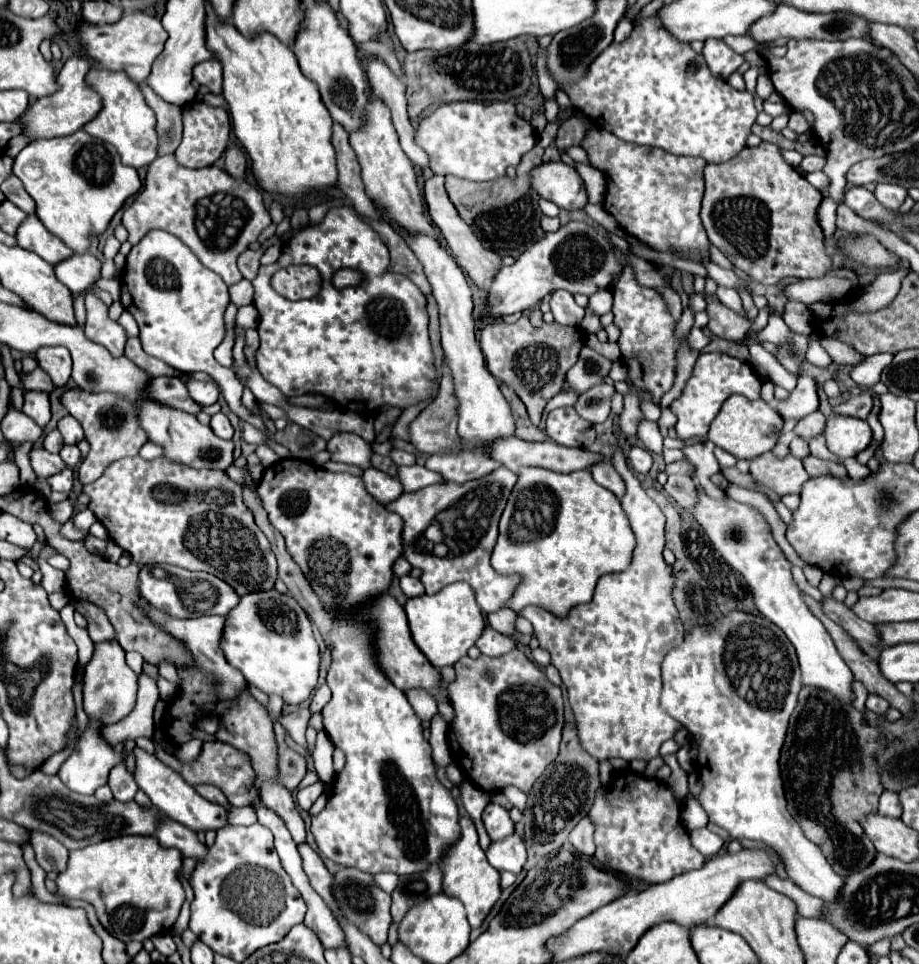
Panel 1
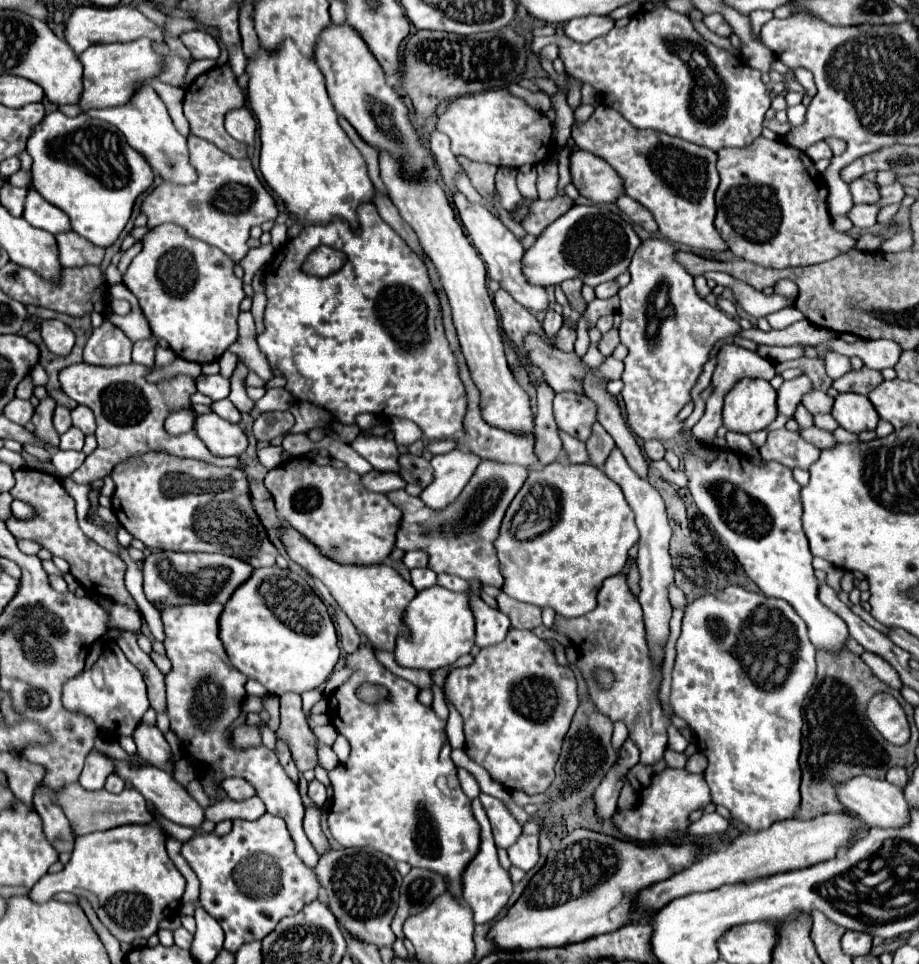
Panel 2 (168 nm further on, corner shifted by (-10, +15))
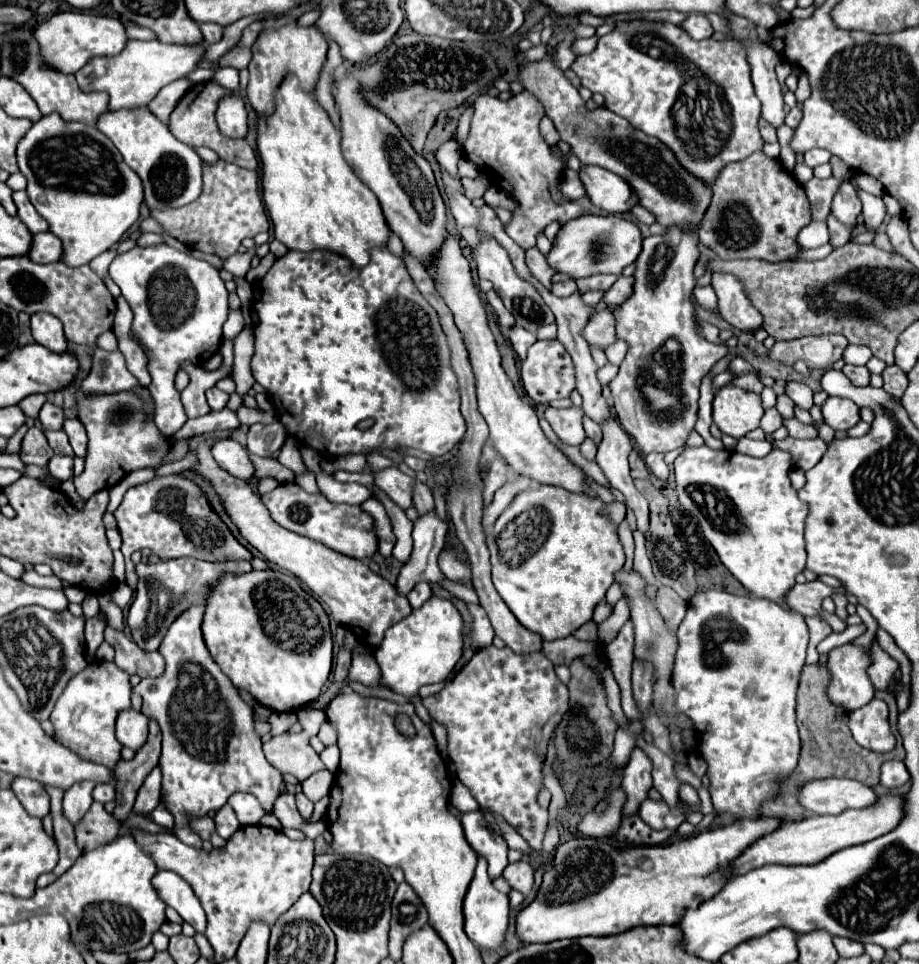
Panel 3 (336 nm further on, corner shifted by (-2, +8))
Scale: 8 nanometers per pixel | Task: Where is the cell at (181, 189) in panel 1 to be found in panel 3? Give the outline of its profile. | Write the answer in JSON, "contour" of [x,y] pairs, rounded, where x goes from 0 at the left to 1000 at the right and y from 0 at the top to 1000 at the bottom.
{"contour":[[[239,165],[235,169],[222,169],[220,188],[220,200],[211,211],[174,219],[165,217],[163,225],[168,225],[176,238],[185,246],[194,248],[200,256],[248,269],[250,265],[259,262],[266,246],[281,244],[285,238],[294,235],[283,202],[283,186],[279,177],[270,177]]]}

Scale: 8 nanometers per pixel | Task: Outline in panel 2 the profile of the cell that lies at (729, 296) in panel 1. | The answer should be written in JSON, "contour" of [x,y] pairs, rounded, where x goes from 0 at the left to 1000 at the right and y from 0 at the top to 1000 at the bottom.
{"contour":[[[860,317],[860,320],[853,320],[849,324],[842,324],[840,328],[834,328],[834,332],[838,334],[838,338],[842,342],[851,342],[851,340],[855,340],[868,332],[875,332],[875,328],[864,317]]]}

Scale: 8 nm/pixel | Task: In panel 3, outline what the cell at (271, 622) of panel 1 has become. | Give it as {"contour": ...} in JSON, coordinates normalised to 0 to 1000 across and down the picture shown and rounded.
{"contour":[[[272,592],[266,596],[244,596],[235,613],[226,617],[220,657],[224,671],[255,713],[268,715],[276,725],[303,740],[324,738],[344,727],[361,694],[361,657],[350,628],[337,619],[320,596],[309,592]]]}

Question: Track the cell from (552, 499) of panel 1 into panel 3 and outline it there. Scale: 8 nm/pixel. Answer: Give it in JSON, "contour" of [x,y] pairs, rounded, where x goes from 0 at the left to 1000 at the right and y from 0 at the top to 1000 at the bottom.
{"contour":[[[585,503],[581,507],[568,509],[559,516],[559,520],[551,526],[551,530],[540,538],[538,547],[529,553],[529,565],[533,570],[533,582],[535,582],[535,605],[540,609],[540,613],[544,615],[544,619],[548,621],[548,626],[555,630],[555,634],[559,636],[559,640],[577,655],[588,657],[590,663],[609,663],[609,661],[618,661],[622,655],[627,655],[631,648],[635,648],[638,644],[644,642],[644,634],[651,628],[651,623],[657,621],[662,609],[668,605],[668,596],[677,590],[681,576],[677,570],[677,563],[672,559],[672,545],[681,538],[681,524],[675,520],[666,520],[666,522],[657,522],[651,516],[640,516],[638,511],[622,511],[616,509],[612,505],[603,505],[603,503]]]}

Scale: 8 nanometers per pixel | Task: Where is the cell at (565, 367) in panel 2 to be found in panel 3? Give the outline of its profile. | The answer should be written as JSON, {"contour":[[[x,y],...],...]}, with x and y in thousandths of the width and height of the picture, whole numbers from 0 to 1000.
{"contour":[[[557,339],[553,343],[553,352],[555,352],[555,358],[557,358],[565,374],[572,372],[576,360],[584,353],[583,349],[577,343],[572,343],[570,339]]]}

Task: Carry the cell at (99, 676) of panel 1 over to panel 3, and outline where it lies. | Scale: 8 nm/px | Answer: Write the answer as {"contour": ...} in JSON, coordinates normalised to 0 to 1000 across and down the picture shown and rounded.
{"contour":[[[100,686],[94,694],[81,700],[74,706],[74,713],[61,727],[61,733],[54,742],[54,748],[61,756],[61,771],[87,781],[96,789],[113,791],[122,796],[131,787],[133,773],[124,762],[124,750],[131,738],[144,733],[144,711],[141,700],[133,696],[126,688],[118,686]]]}

